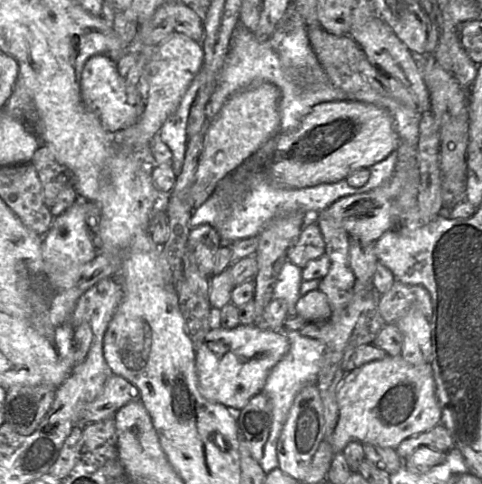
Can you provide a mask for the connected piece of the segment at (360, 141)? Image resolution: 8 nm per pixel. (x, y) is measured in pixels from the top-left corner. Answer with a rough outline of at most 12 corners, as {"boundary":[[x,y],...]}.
{"boundary":[[314,106],[238,169],[290,189],[335,183],[396,150],[391,113]]}

